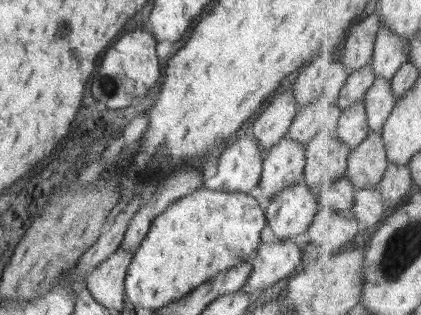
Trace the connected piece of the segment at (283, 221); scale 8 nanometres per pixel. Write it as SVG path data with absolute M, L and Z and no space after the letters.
M302 180L284 188L270 199L266 222L275 239L304 241L305 232L319 211L317 195Z

